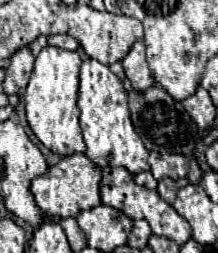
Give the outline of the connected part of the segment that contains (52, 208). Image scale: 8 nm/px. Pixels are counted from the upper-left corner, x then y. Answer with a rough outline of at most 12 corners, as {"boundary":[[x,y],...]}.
{"boundary":[[84,153],[32,181],[50,221],[100,203],[100,169]]}

